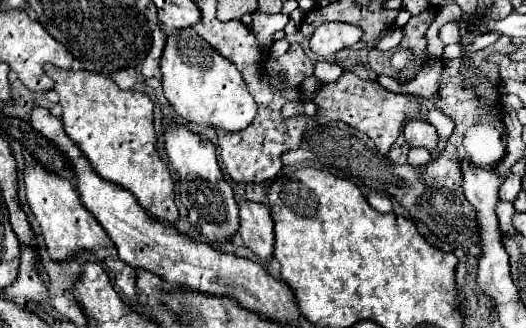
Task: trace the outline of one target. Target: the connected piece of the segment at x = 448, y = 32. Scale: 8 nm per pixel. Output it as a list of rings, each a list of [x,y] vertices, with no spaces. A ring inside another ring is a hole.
[[[445,23],[441,29],[439,29],[439,37],[445,45],[449,43],[459,43],[459,25],[457,23]]]

